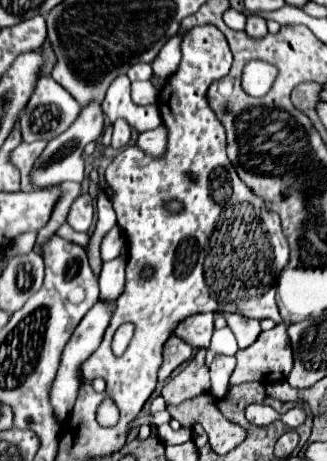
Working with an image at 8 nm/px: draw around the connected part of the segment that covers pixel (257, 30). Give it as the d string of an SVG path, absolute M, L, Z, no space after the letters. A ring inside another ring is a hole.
M248 16L248 22L246 22L246 34L250 38L264 38L268 34L268 28L266 28L266 20L260 18L260 16Z

